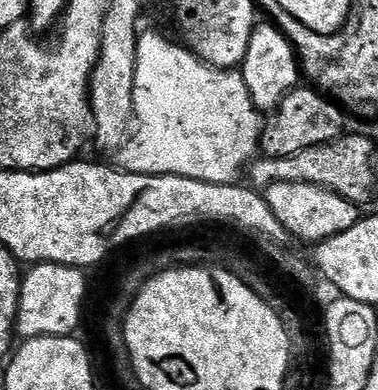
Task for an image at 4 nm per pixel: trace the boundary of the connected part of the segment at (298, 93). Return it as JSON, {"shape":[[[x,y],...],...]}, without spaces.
{"shape":[[[299,86],[294,88],[280,102],[276,111],[269,113],[270,120],[260,128],[260,152],[262,156],[284,158],[296,154],[300,150],[308,150],[312,146],[320,146],[338,139],[343,135],[343,109],[330,96],[315,90],[313,87]]]}

